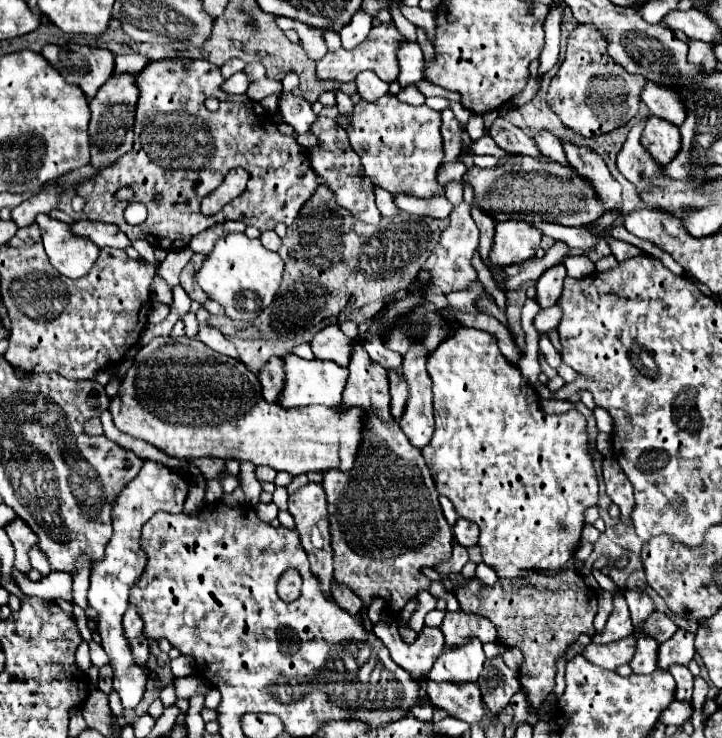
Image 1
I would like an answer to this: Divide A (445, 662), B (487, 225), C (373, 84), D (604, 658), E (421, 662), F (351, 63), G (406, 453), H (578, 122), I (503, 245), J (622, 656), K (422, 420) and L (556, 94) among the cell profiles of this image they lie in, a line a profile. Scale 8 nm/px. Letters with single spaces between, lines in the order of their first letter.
A
B
C
D J
E
F
G
H L
I
K

